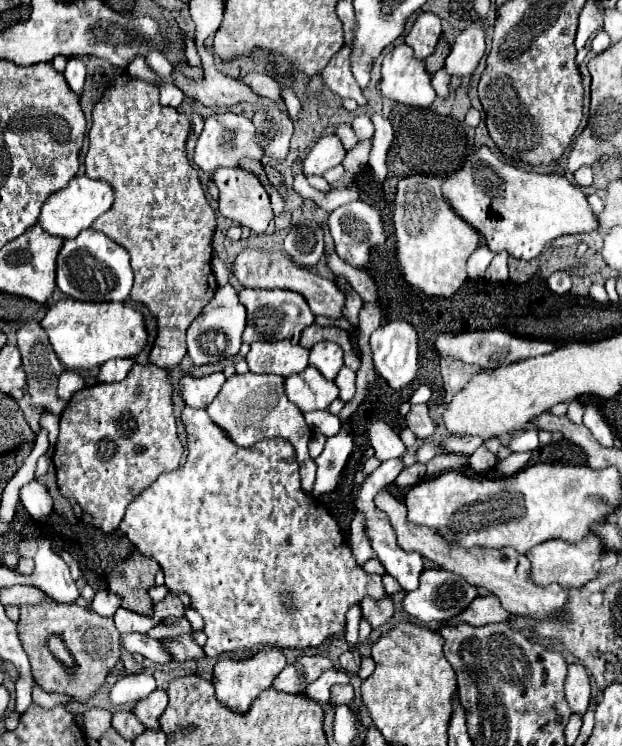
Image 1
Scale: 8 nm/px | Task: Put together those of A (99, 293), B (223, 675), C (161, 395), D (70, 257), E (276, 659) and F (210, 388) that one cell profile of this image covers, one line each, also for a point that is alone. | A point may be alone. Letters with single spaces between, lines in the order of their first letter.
A D
B E
C
F

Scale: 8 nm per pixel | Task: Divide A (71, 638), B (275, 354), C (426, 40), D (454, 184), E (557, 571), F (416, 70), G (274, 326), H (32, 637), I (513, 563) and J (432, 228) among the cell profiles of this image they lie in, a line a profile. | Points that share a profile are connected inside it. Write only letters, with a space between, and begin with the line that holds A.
A H
B
C
D
E
F
G
I
J

